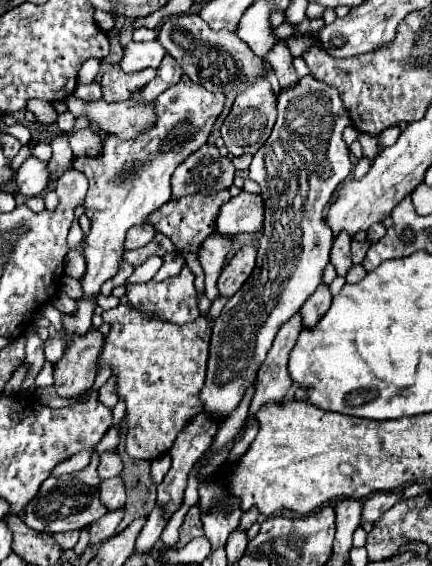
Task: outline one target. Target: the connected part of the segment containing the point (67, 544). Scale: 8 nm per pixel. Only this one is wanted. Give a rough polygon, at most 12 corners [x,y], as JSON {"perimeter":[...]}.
{"perimeter":[[80,530],[52,536],[63,549],[72,549],[79,540]]}

